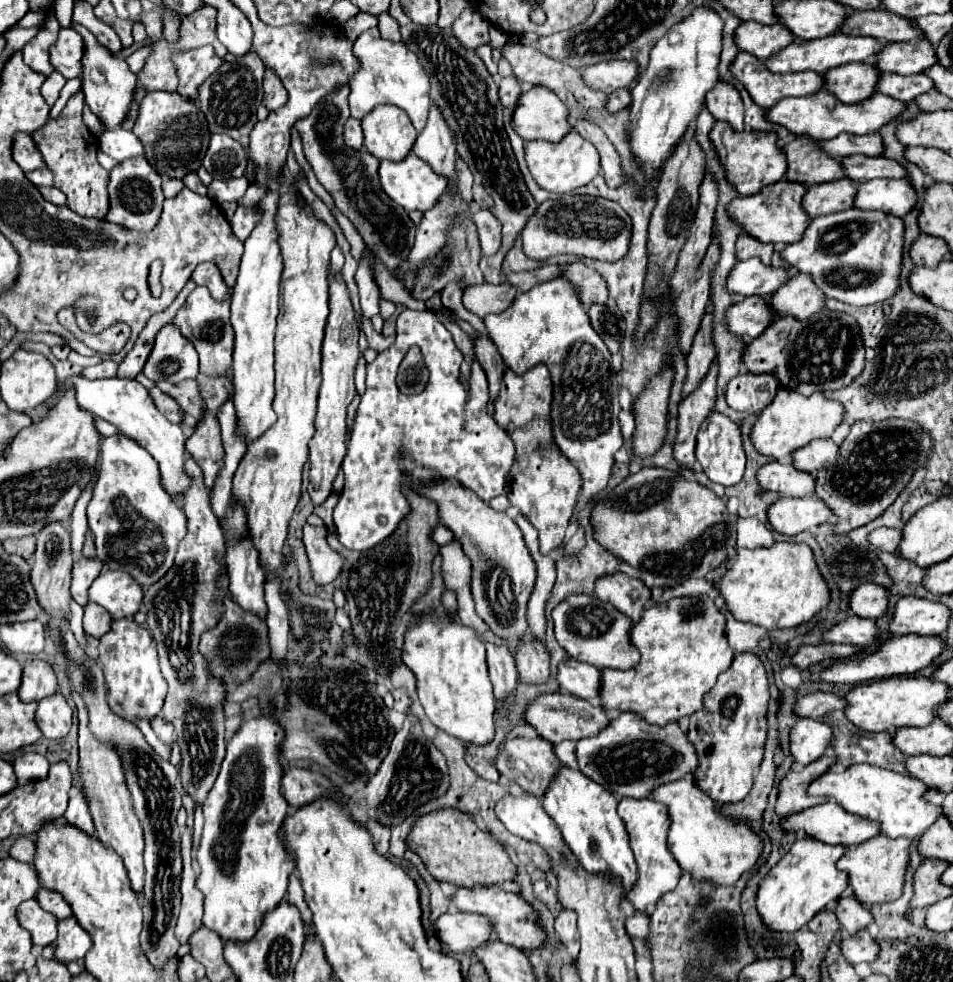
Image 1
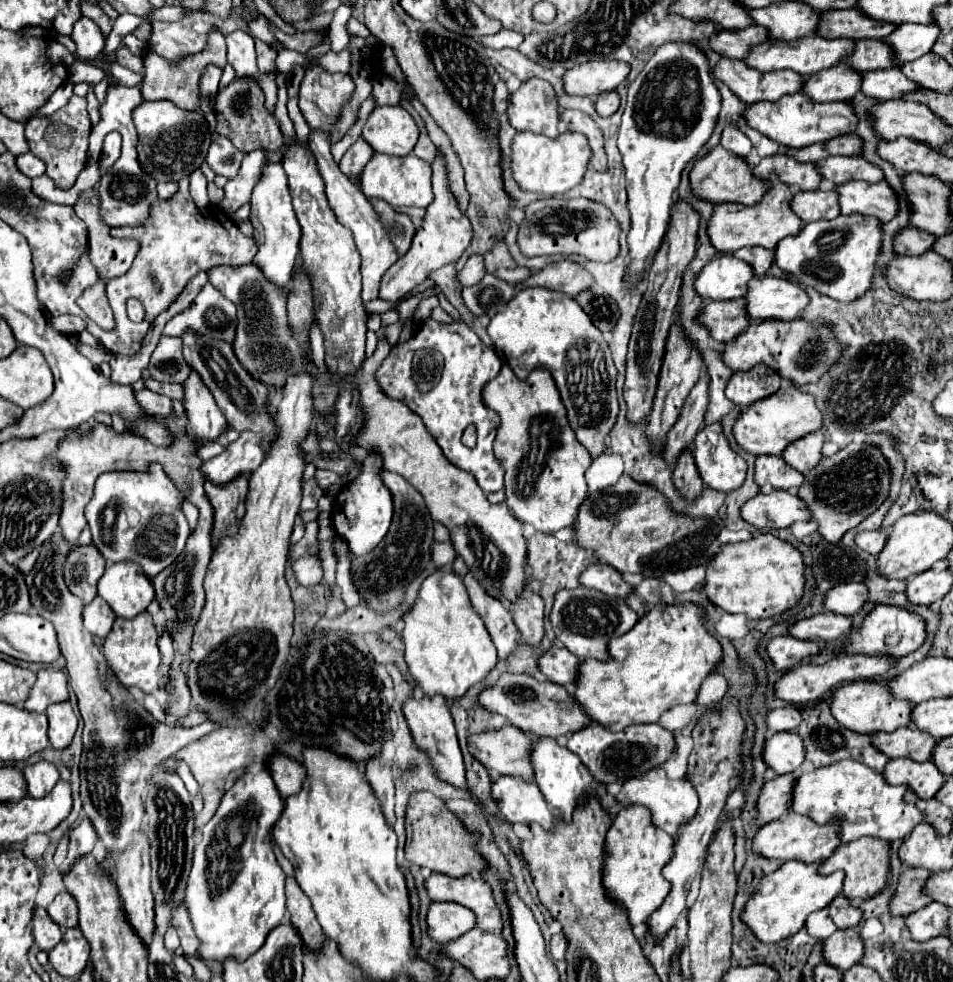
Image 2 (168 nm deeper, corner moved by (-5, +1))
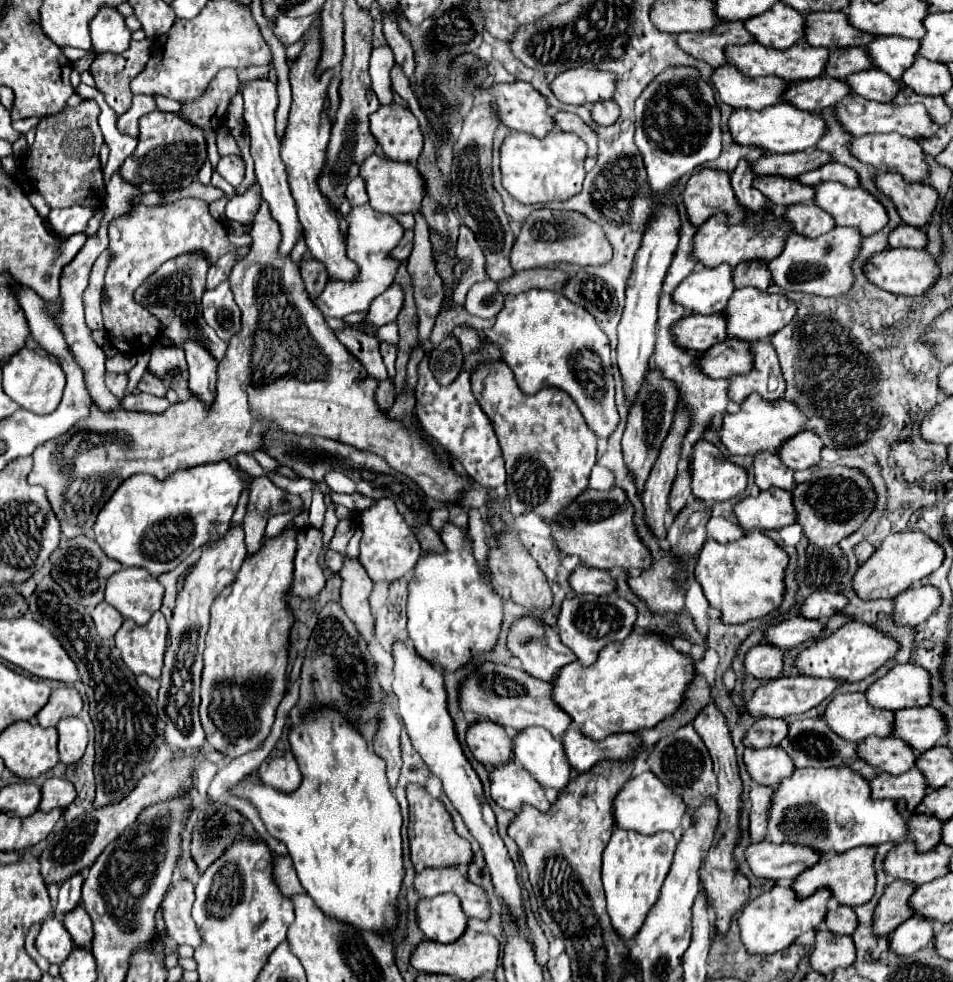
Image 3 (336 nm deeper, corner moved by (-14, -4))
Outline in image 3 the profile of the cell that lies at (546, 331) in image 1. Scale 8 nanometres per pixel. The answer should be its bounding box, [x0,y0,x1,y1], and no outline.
[483,290,619,440]

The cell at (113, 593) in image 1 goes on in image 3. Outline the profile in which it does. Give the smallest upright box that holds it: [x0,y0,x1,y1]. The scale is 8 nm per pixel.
[105,568,163,624]

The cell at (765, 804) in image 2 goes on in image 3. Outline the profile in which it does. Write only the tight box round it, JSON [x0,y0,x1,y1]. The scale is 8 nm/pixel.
[749,784,775,842]

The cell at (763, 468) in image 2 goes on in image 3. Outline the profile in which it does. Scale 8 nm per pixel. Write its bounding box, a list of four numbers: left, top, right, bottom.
[755,452,797,492]

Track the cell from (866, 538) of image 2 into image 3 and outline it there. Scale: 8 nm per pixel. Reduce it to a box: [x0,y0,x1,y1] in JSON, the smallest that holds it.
[855,540,877,562]

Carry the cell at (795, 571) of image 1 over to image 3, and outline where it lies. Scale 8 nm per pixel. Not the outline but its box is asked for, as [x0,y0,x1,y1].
[695,532,789,624]

